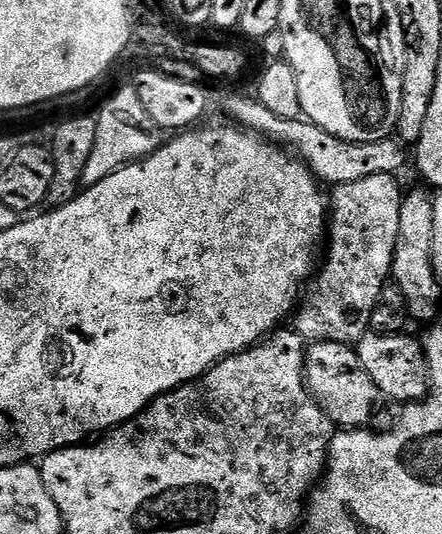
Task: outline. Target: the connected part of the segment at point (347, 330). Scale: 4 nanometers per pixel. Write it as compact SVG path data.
M383 173L332 186L331 208L327 213L327 248L295 313L295 328L306 342L356 343L370 332L371 315L390 280L395 239L399 239L403 188L397 180L394 174Z

